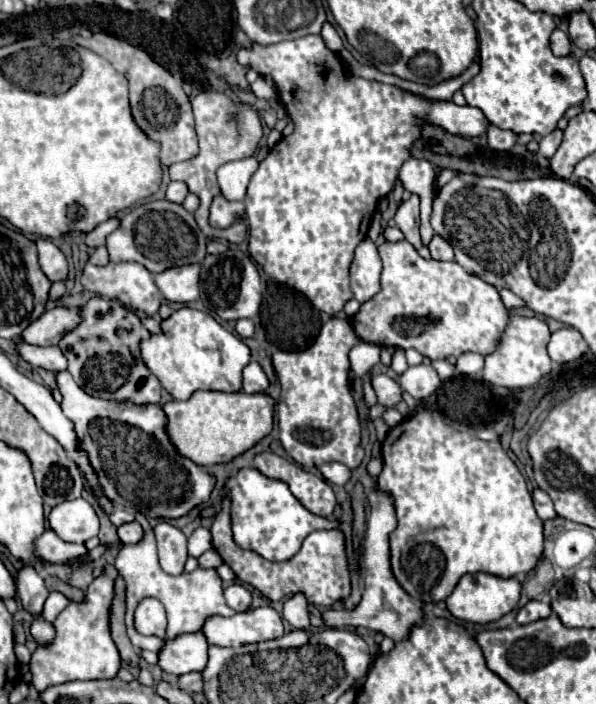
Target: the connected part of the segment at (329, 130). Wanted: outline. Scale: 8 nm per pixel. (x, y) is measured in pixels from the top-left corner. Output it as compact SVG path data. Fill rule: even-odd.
M306 35L274 45L252 43L250 49L240 47L236 59L240 65L274 81L278 97L294 123L294 131L276 143L250 179L244 199L250 227L250 255L262 265L272 281L294 287L304 293L316 309L336 315L342 311L344 303L352 299L348 287L352 251L366 237L378 199L394 189L400 167L412 157L410 149L422 135L420 121L438 125L460 137L476 137L484 133L490 123L476 107L462 109L452 101L428 101L410 91L402 91L400 87L352 75L344 67L340 55L326 47L322 35Z

